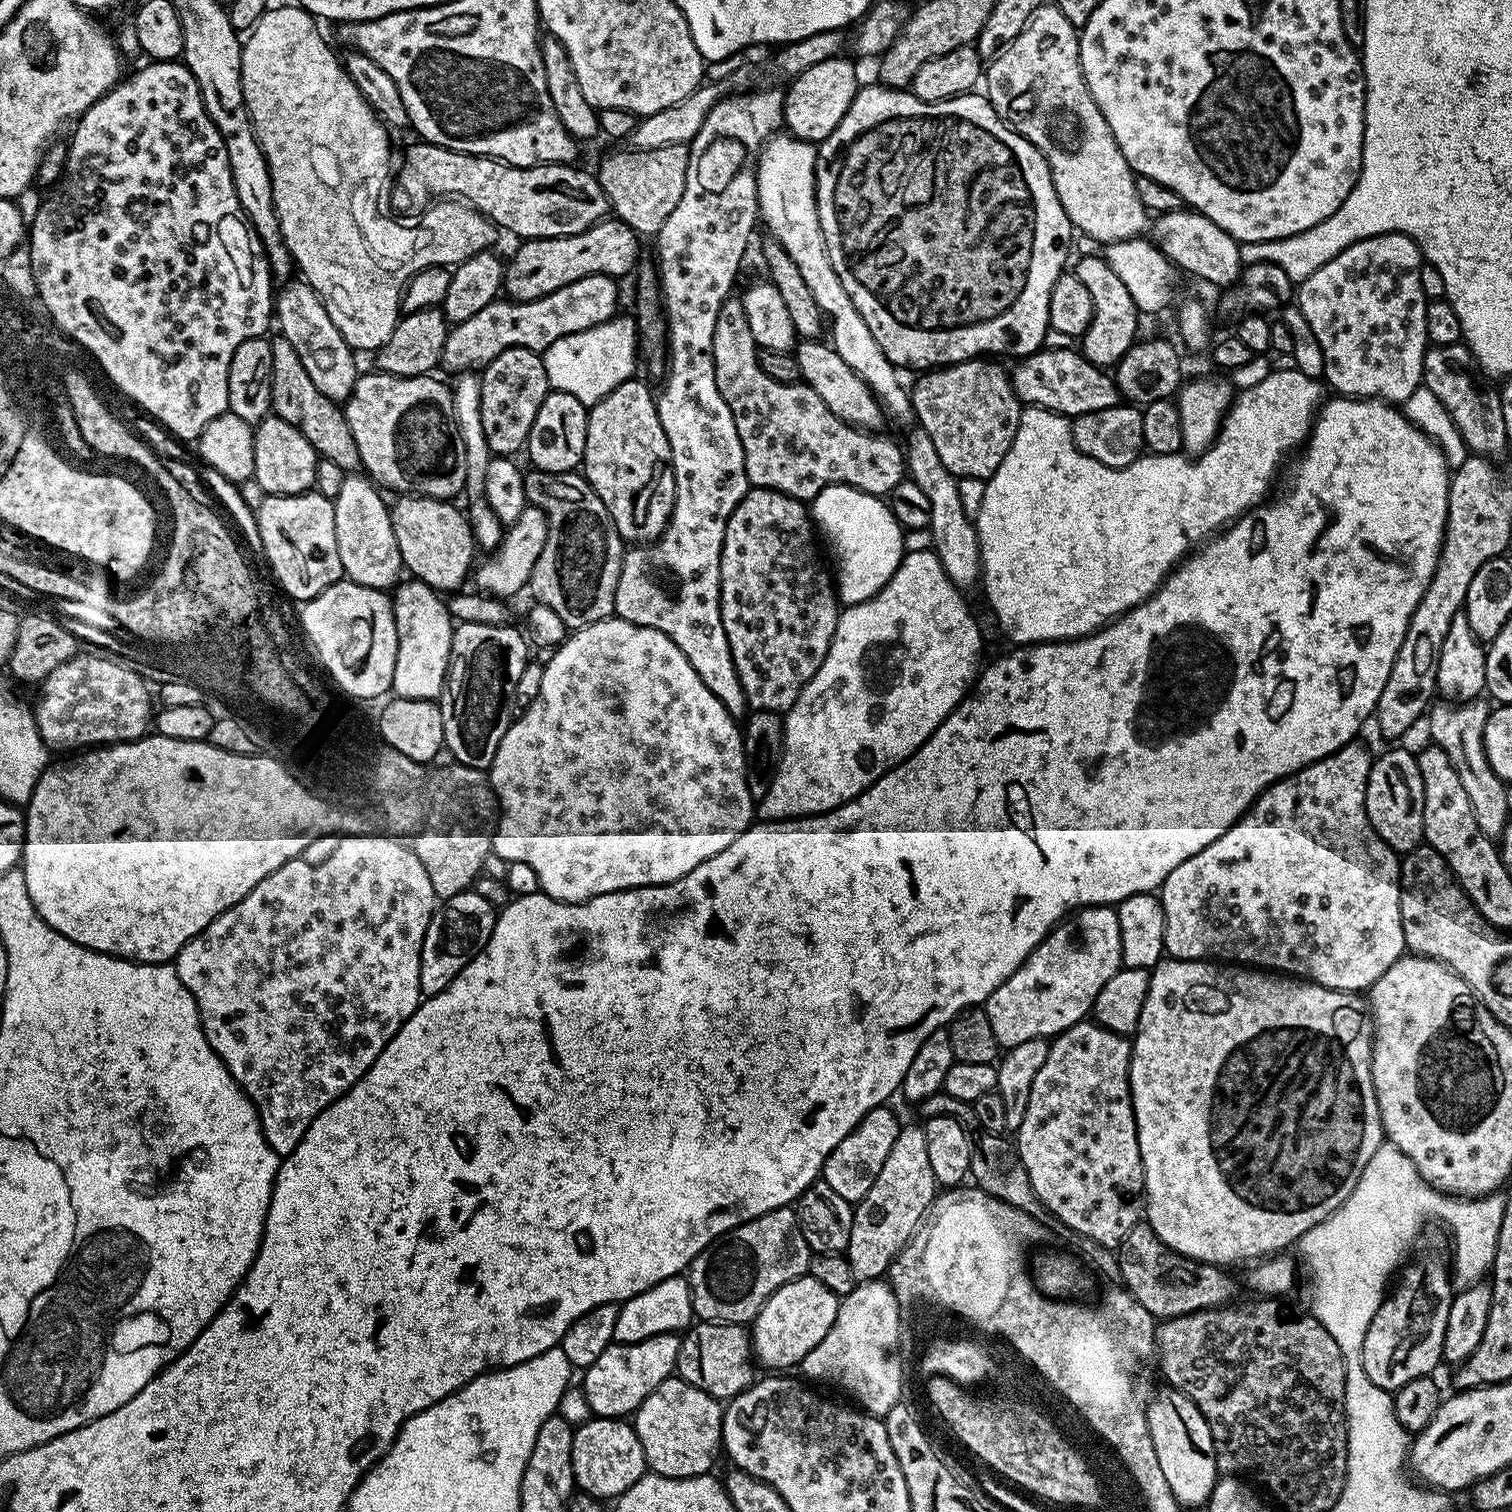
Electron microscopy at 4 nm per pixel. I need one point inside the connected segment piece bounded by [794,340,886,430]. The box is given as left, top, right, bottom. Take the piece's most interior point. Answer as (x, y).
(821, 368)

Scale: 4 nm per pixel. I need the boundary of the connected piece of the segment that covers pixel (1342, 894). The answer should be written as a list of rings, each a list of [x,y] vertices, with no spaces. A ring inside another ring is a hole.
[[[1353,742],[1342,746],[1334,754],[1330,754],[1326,758],[1322,758],[1318,762],[1314,762],[1310,766],[1306,766],[1302,770],[1298,770],[1294,774],[1290,774],[1286,778],[1276,780],[1265,792],[1252,803],[1252,807],[1241,816],[1238,823],[1230,826],[1230,830],[1226,830],[1226,834],[1222,834],[1222,838],[1218,838],[1214,842],[1210,842],[1210,846],[1206,846],[1206,850],[1202,850],[1198,854],[1194,854],[1190,858],[1186,858],[1186,862],[1182,862],[1182,866],[1178,866],[1178,870],[1174,870],[1165,878],[1162,887],[1159,889],[1158,895],[1162,906],[1164,907],[1164,950],[1171,959],[1174,960],[1211,960],[1213,962],[1231,962],[1236,966],[1255,966],[1260,970],[1275,970],[1280,974],[1287,974],[1293,978],[1303,978],[1313,984],[1321,984],[1323,988],[1333,988],[1339,992],[1363,993],[1371,988],[1374,982],[1378,982],[1378,978],[1382,978],[1382,974],[1386,974],[1386,970],[1390,970],[1390,966],[1394,966],[1394,962],[1399,956],[1405,955],[1404,935],[1402,934],[1402,918],[1400,917],[1400,860],[1397,853],[1386,842],[1382,842],[1382,838],[1374,830],[1374,826],[1370,826],[1370,818],[1366,814],[1366,782],[1368,775],[1372,769],[1373,753],[1368,753],[1366,749],[1360,745],[1360,742]]]

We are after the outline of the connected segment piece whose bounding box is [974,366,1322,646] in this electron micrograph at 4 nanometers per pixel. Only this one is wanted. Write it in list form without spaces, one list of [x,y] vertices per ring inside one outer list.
[[[1295,366],[1287,367],[1280,369],[1277,367],[1256,386],[1237,391],[1232,407],[1224,415],[1224,425],[1220,427],[1216,441],[1195,458],[1189,458],[1184,454],[1174,456],[1144,454],[1139,460],[1125,468],[1102,466],[1102,462],[1077,450],[1072,437],[1072,420],[1069,417],[1059,416],[1049,408],[1035,406],[1025,407],[1021,411],[1018,430],[1014,434],[1014,442],[1010,446],[1010,450],[1006,450],[1006,458],[1002,458],[1002,466],[998,466],[995,474],[988,477],[984,486],[982,510],[978,510],[978,514],[974,517],[976,533],[980,539],[980,567],[984,596],[988,599],[988,604],[992,607],[997,622],[1004,627],[1005,634],[1013,640],[1011,642],[1013,645],[1027,646],[1029,644],[1051,644],[1058,640],[1076,640],[1080,636],[1088,636],[1090,633],[1098,631],[1105,624],[1115,620],[1117,616],[1123,616],[1130,609],[1137,608],[1144,600],[1151,598],[1173,567],[1179,564],[1193,549],[1215,536],[1232,521],[1240,519],[1245,512],[1251,512],[1269,495],[1267,492],[1268,487],[1272,484],[1271,476],[1275,474],[1280,459],[1287,452],[1294,451],[1296,447],[1297,451],[1307,441],[1312,430],[1312,422],[1322,404],[1322,399],[1320,400],[1321,381],[1315,376],[1302,374]]]

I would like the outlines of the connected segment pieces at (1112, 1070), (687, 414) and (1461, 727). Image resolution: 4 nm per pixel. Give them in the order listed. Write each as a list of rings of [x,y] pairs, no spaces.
[[[1085,1018],[1074,1026],[1070,1026],[1049,1043],[1046,1062],[1042,1062],[1042,1070],[1038,1070],[1038,1075],[1034,1077],[1034,1086],[1030,1086],[1030,1102],[1026,1102],[1026,1114],[1022,1118],[1022,1126],[1014,1132],[1016,1153],[1020,1155],[1022,1166],[1026,1166],[1026,1174],[1030,1174],[1030,1184],[1034,1186],[1034,1194],[1038,1194],[1041,1204],[1078,1234],[1113,1250],[1120,1247],[1122,1238],[1130,1234],[1135,1224],[1141,1223],[1142,1209],[1145,1207],[1144,1167],[1142,1166],[1142,1154],[1138,1150],[1138,1130],[1128,1081],[1128,1067],[1131,1061],[1132,1046],[1129,1037],[1114,1034],[1091,1018]]]
[[[768,86],[763,90],[748,90],[743,94],[729,94],[724,99],[719,100],[710,110],[710,114],[706,114],[706,122],[702,122],[702,130],[698,130],[696,137],[688,144],[686,190],[682,190],[682,198],[678,201],[678,206],[674,206],[674,211],[670,213],[670,218],[666,218],[666,222],[662,222],[662,226],[654,234],[654,241],[656,240],[656,256],[654,255],[654,260],[660,273],[660,298],[664,302],[666,365],[668,364],[668,377],[664,380],[664,389],[658,392],[656,396],[656,409],[658,410],[658,418],[662,422],[662,430],[666,430],[666,438],[670,442],[676,497],[672,507],[672,517],[669,518],[660,539],[655,542],[629,547],[625,551],[622,570],[618,578],[618,590],[614,594],[615,615],[631,624],[657,628],[662,634],[669,636],[674,642],[674,646],[678,646],[678,650],[682,650],[682,654],[686,654],[686,662],[690,662],[690,666],[694,666],[698,678],[702,678],[702,682],[706,682],[706,690],[710,690],[710,694],[714,694],[714,698],[718,698],[718,702],[722,702],[722,706],[726,706],[726,710],[734,718],[740,718],[745,715],[748,708],[748,700],[744,697],[742,682],[738,678],[738,670],[734,666],[734,658],[730,654],[730,642],[726,642],[726,630],[722,630],[720,559],[722,558],[722,542],[726,538],[726,522],[730,518],[730,514],[734,514],[734,506],[738,506],[738,502],[742,502],[742,498],[747,494],[750,485],[746,474],[742,442],[738,438],[738,426],[734,426],[734,418],[730,414],[728,400],[722,398],[722,394],[718,394],[716,367],[714,366],[714,330],[716,329],[718,314],[722,310],[722,306],[733,295],[732,287],[736,284],[736,275],[740,272],[740,263],[744,260],[744,251],[747,250],[748,243],[752,240],[752,231],[755,230],[756,224],[758,228],[760,203],[756,197],[756,163],[760,161],[761,150],[768,143],[773,133],[781,127],[783,119],[784,92],[776,86]]]
[[[1484,698],[1463,702],[1436,702],[1427,713],[1426,724],[1428,720],[1428,732],[1432,735],[1431,743],[1446,750],[1446,758],[1450,758],[1454,770],[1458,770],[1458,778],[1462,778],[1462,787],[1466,790],[1466,798],[1470,798],[1478,830],[1482,830],[1482,834],[1496,842],[1503,834],[1504,827],[1510,823],[1510,810],[1506,806],[1506,790],[1509,785],[1500,780],[1498,774],[1494,774],[1486,758],[1484,731],[1489,711],[1489,701]]]

